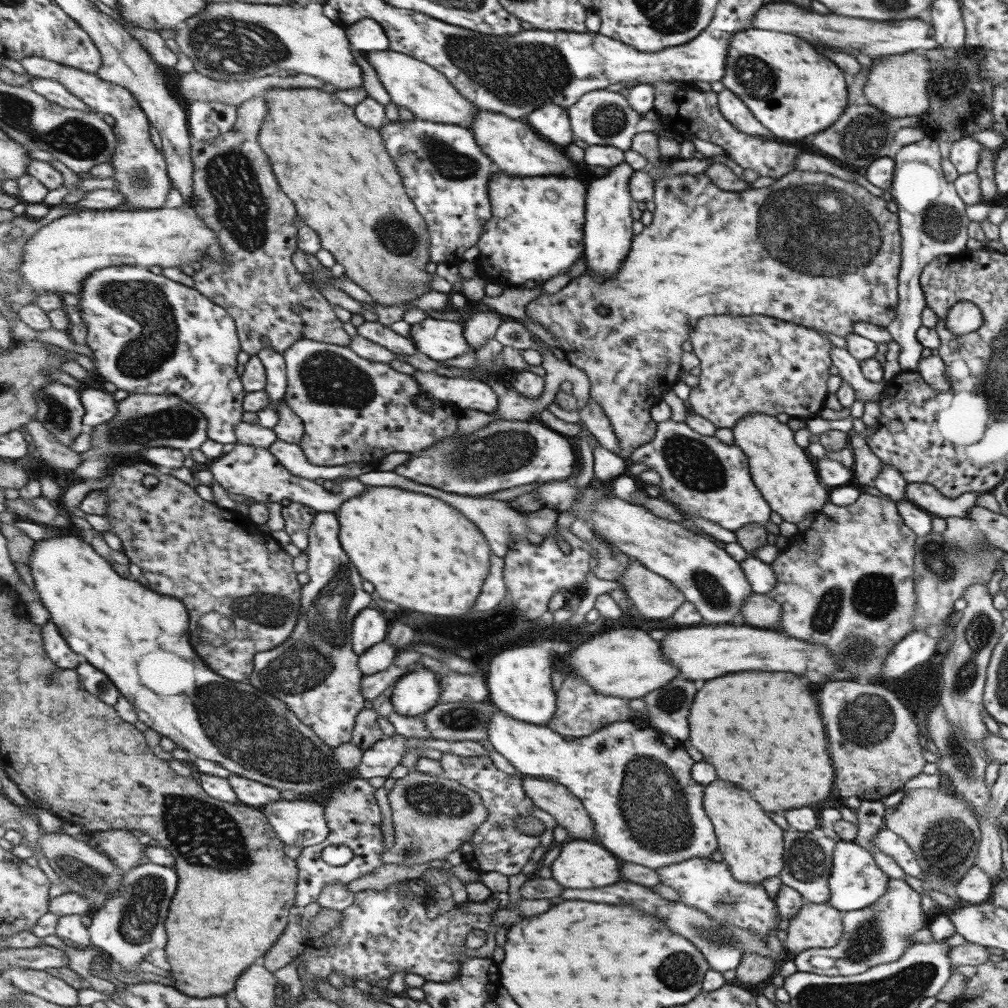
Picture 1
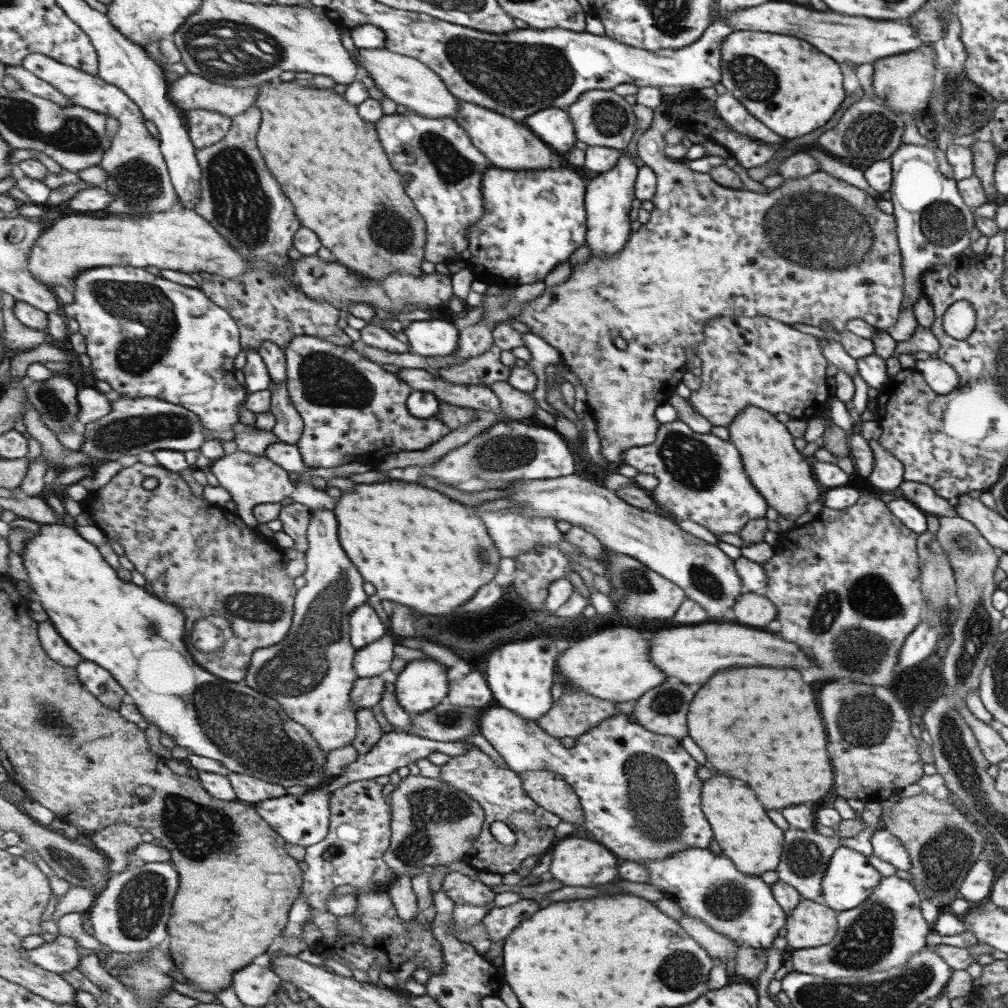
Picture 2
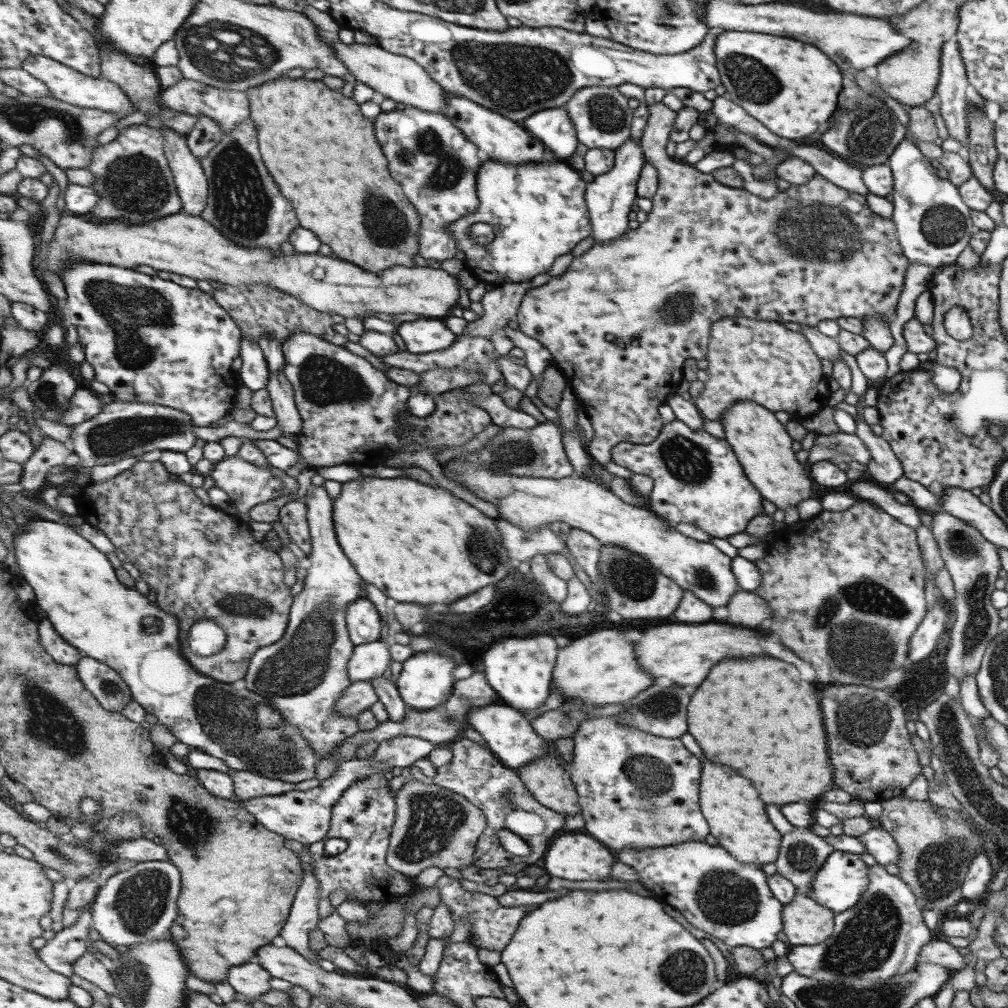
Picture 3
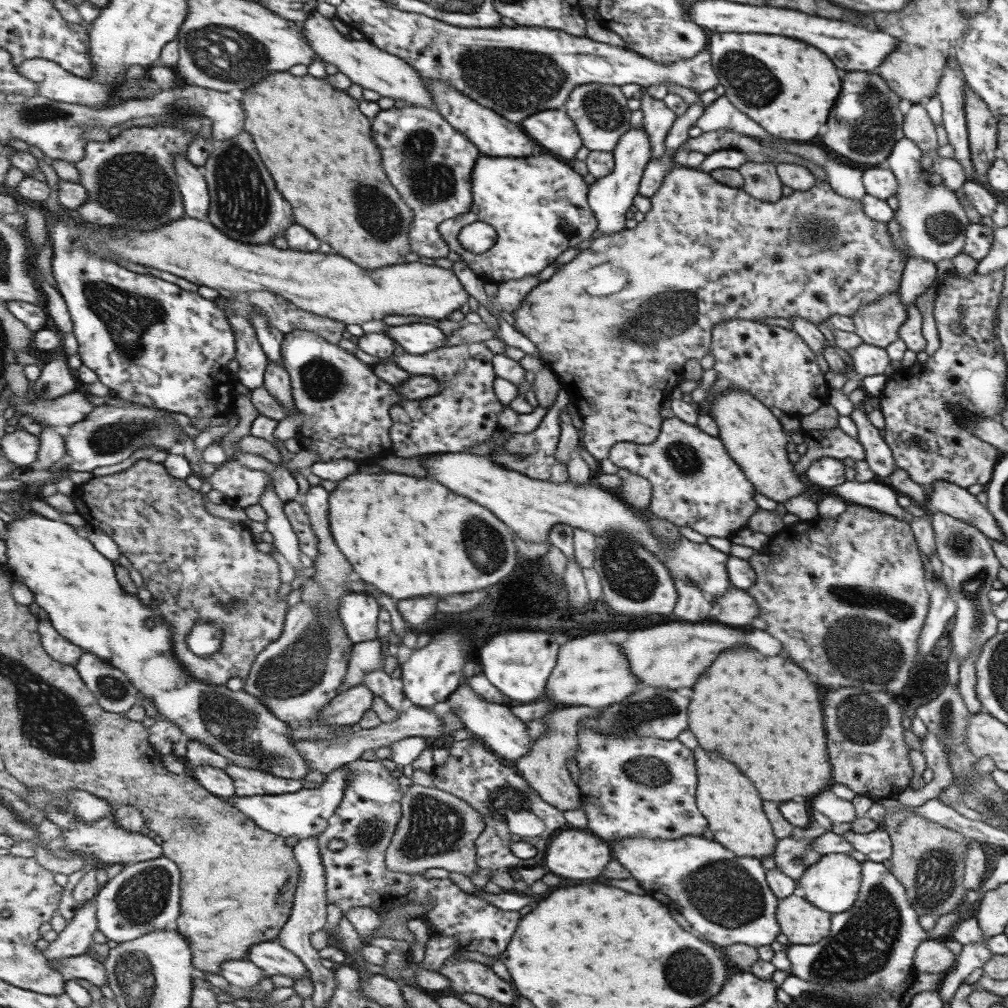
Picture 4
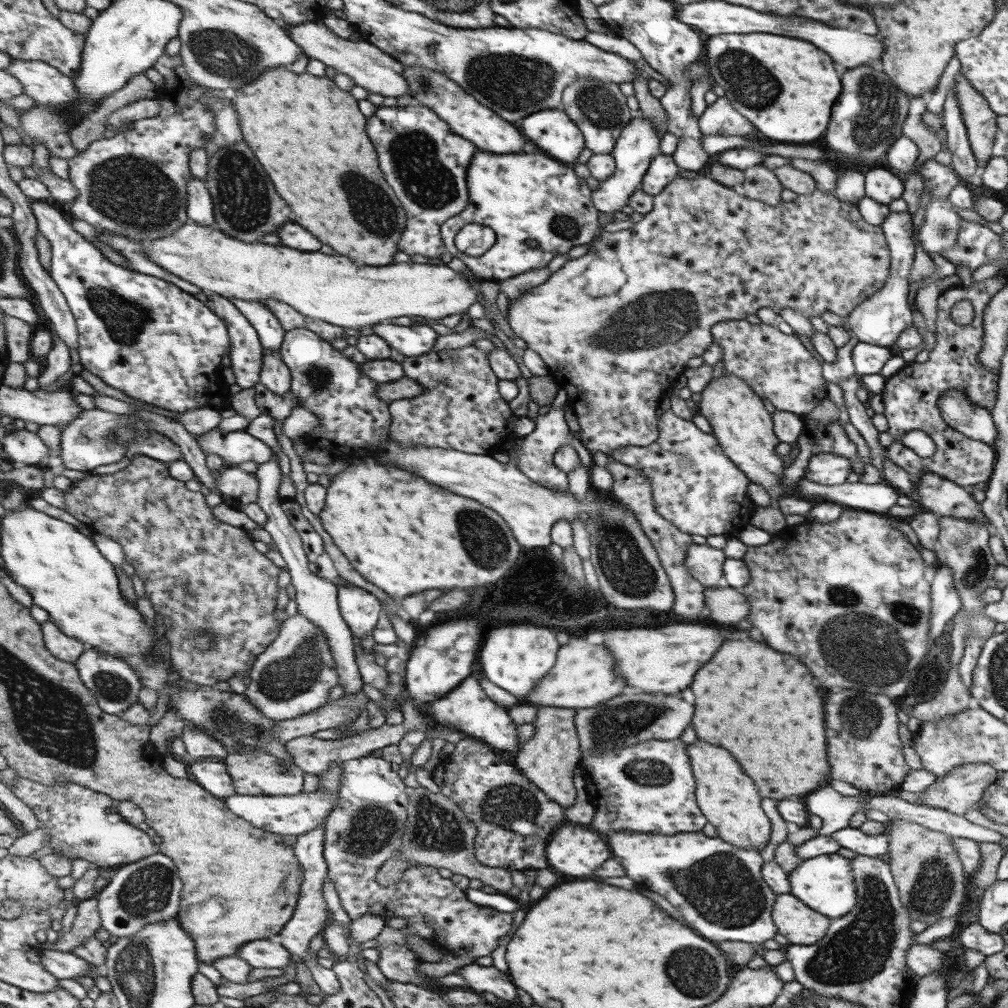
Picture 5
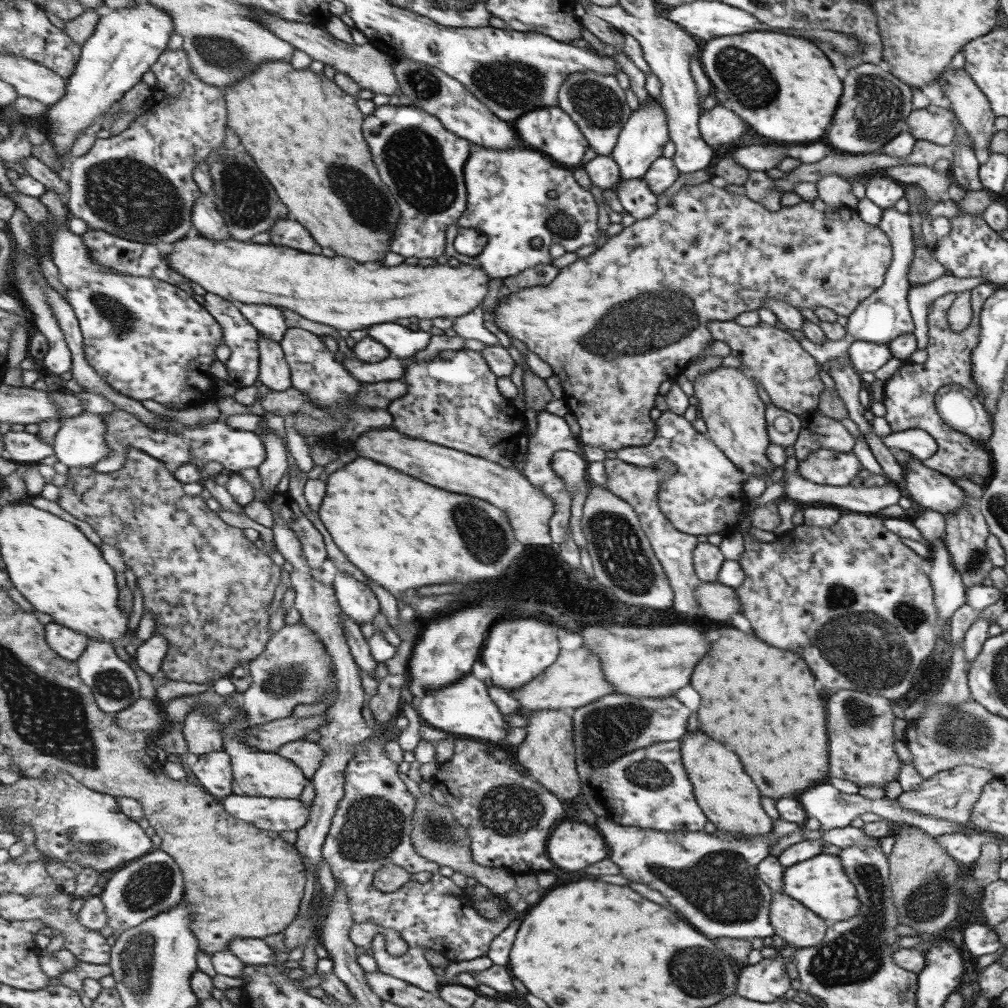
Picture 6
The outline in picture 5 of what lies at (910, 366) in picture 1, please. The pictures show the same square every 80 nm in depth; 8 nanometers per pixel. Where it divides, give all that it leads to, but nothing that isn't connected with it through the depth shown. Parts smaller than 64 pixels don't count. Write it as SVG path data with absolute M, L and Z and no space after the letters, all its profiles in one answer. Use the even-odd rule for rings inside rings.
M901 135L889 146L889 150L884 156L886 162L883 167L905 181L907 175L913 171L913 164L917 156L918 149L915 144L909 138ZM932 200L924 210L924 221L917 231L919 248L928 254L941 256L957 242L957 231L961 218L949 209L949 200Z

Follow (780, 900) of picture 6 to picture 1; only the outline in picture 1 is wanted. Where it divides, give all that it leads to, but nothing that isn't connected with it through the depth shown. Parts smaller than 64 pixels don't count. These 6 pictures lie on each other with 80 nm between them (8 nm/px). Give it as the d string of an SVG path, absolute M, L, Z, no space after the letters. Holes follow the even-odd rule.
M804 901L787 924L782 946L794 954L833 946L842 933L841 912L827 903Z

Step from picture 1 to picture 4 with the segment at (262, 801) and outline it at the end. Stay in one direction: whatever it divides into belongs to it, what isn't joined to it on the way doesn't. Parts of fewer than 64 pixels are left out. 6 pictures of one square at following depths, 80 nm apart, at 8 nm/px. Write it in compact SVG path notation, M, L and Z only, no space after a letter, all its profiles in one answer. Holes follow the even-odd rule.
M231 762L226 770L236 783L236 795L242 797L295 793L303 789L303 779L277 777L264 768L242 767Z

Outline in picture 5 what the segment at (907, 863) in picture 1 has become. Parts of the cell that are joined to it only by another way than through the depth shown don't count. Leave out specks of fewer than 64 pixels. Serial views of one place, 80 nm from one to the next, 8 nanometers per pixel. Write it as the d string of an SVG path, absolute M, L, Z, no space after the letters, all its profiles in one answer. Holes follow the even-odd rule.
M847 826L841 830L832 832L830 837L839 846L865 856L880 857L888 850L888 836L886 833L866 835L857 827Z

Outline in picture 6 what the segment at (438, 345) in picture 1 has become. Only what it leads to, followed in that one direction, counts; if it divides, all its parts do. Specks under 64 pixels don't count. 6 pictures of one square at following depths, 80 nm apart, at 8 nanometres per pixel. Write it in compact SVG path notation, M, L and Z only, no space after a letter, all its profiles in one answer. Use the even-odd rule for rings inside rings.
M387 322L375 328L371 326L369 336L377 338L377 342L385 344L397 356L409 358L420 350L427 349L434 335L432 332L417 329L414 325L401 326L395 322Z

